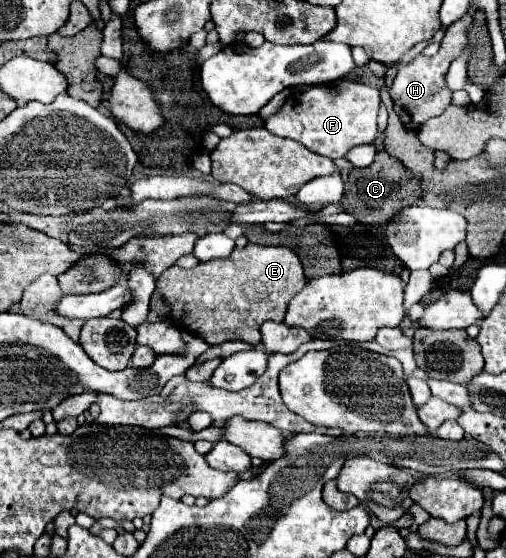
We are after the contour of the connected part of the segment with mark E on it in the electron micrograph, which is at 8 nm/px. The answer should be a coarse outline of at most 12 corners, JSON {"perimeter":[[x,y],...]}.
{"perimeter":[[247,244],[157,292],[179,330],[261,344],[307,284],[281,246]]}

